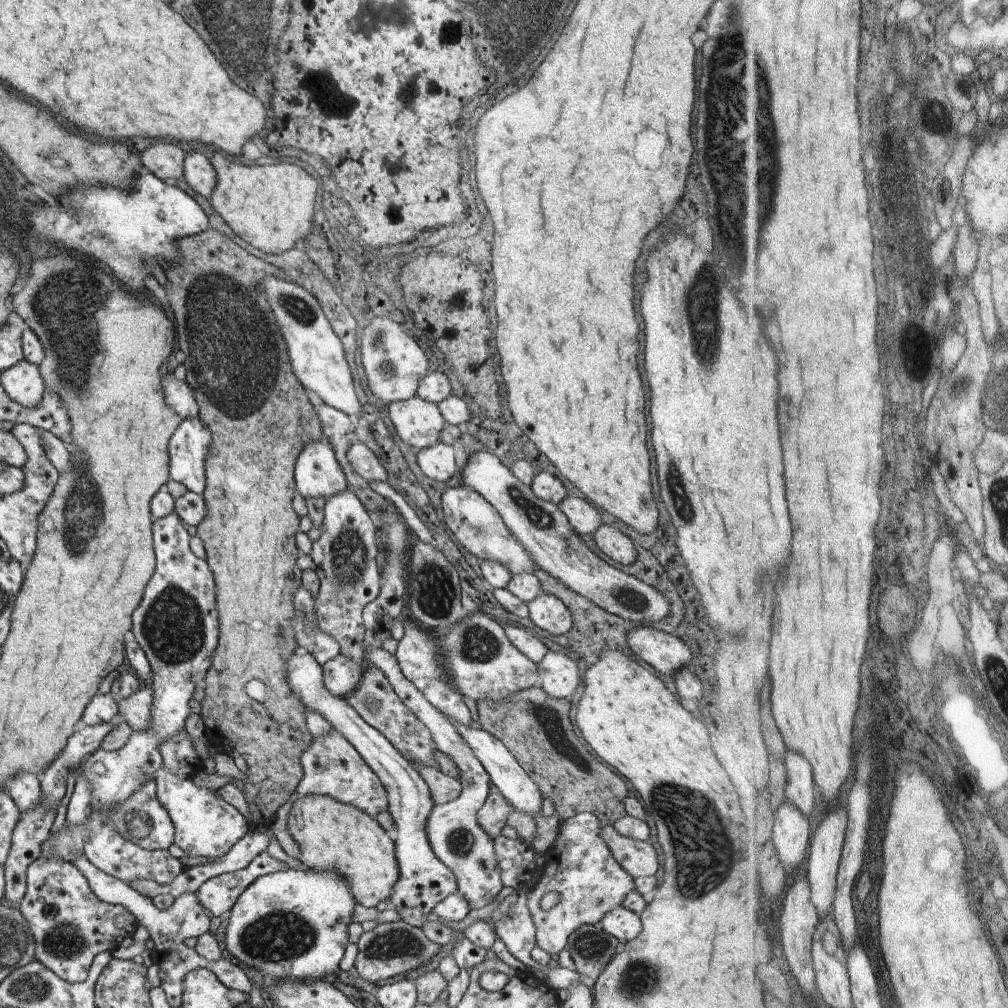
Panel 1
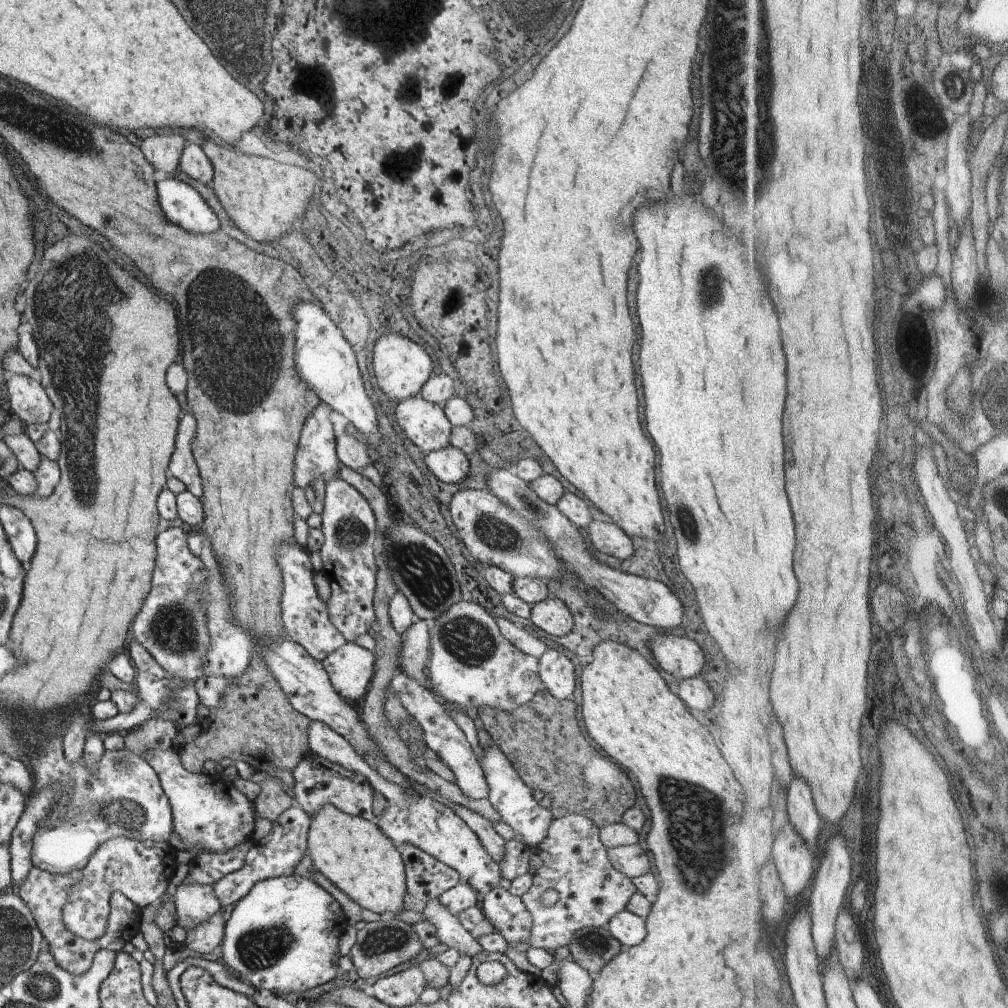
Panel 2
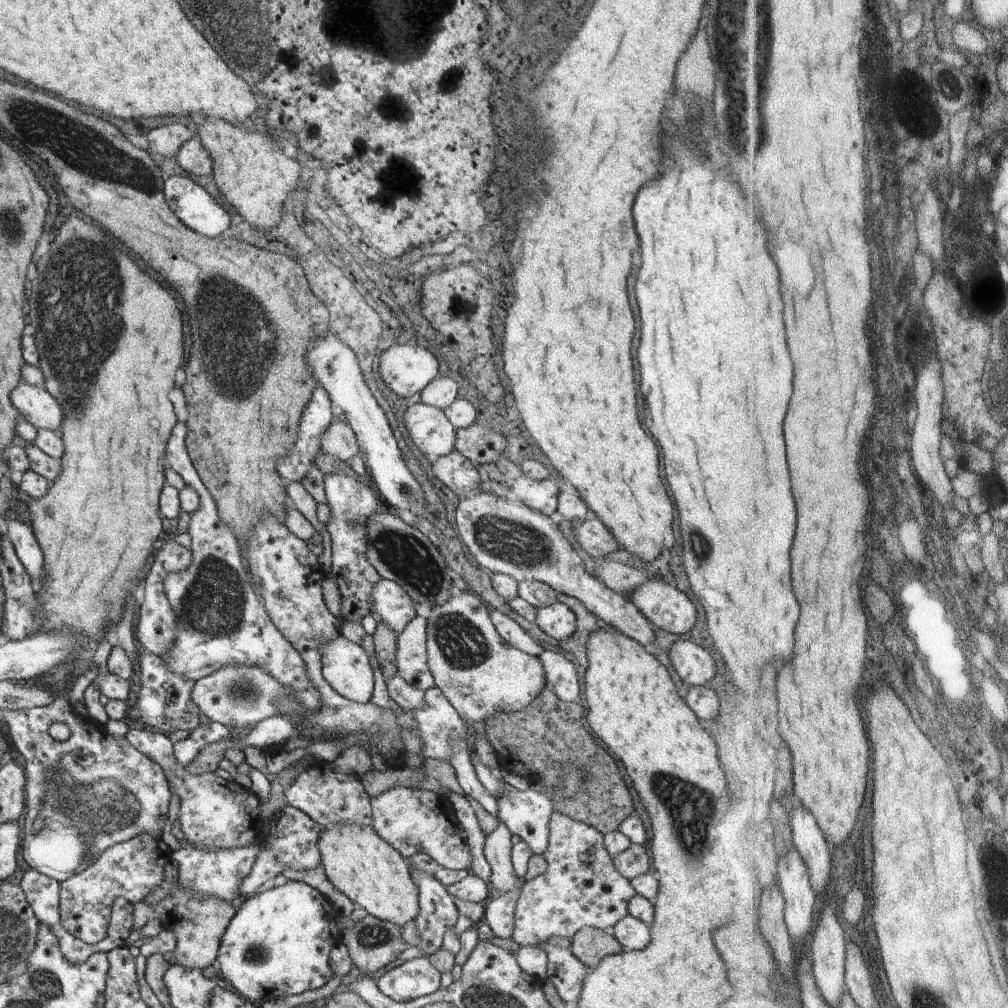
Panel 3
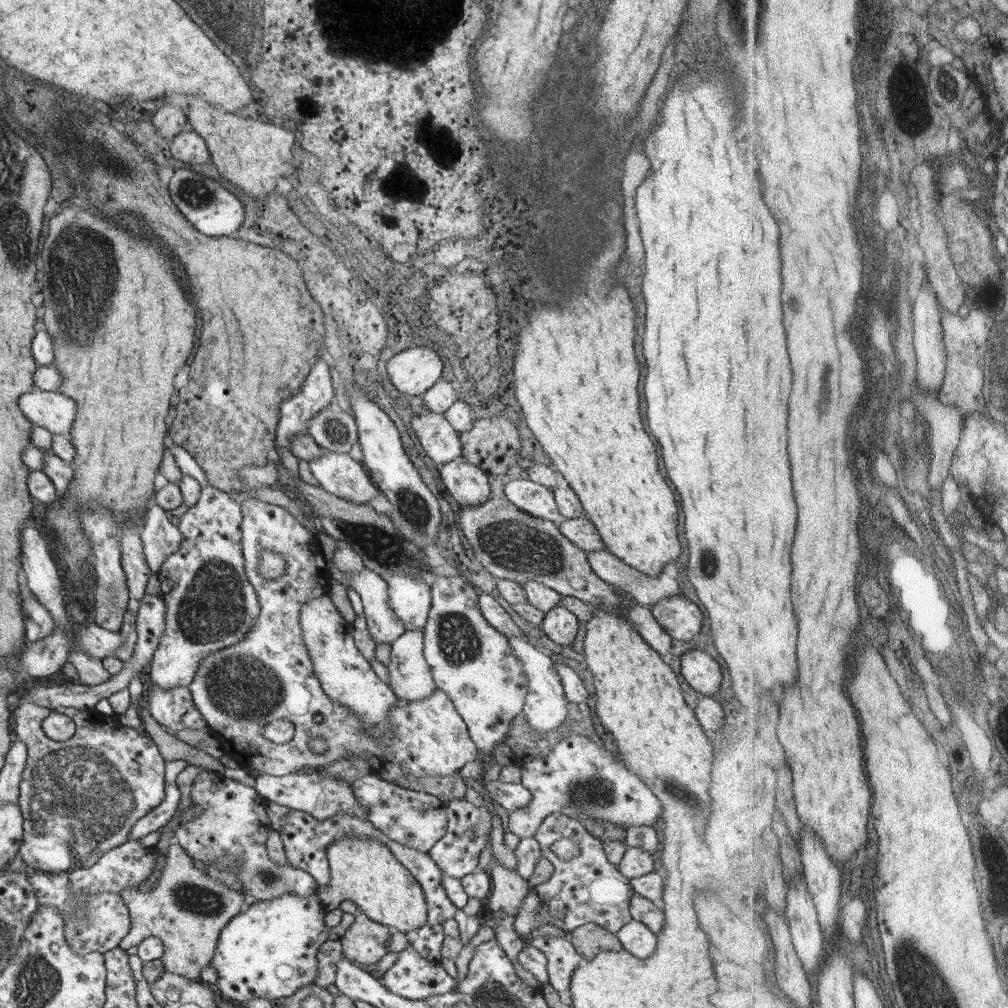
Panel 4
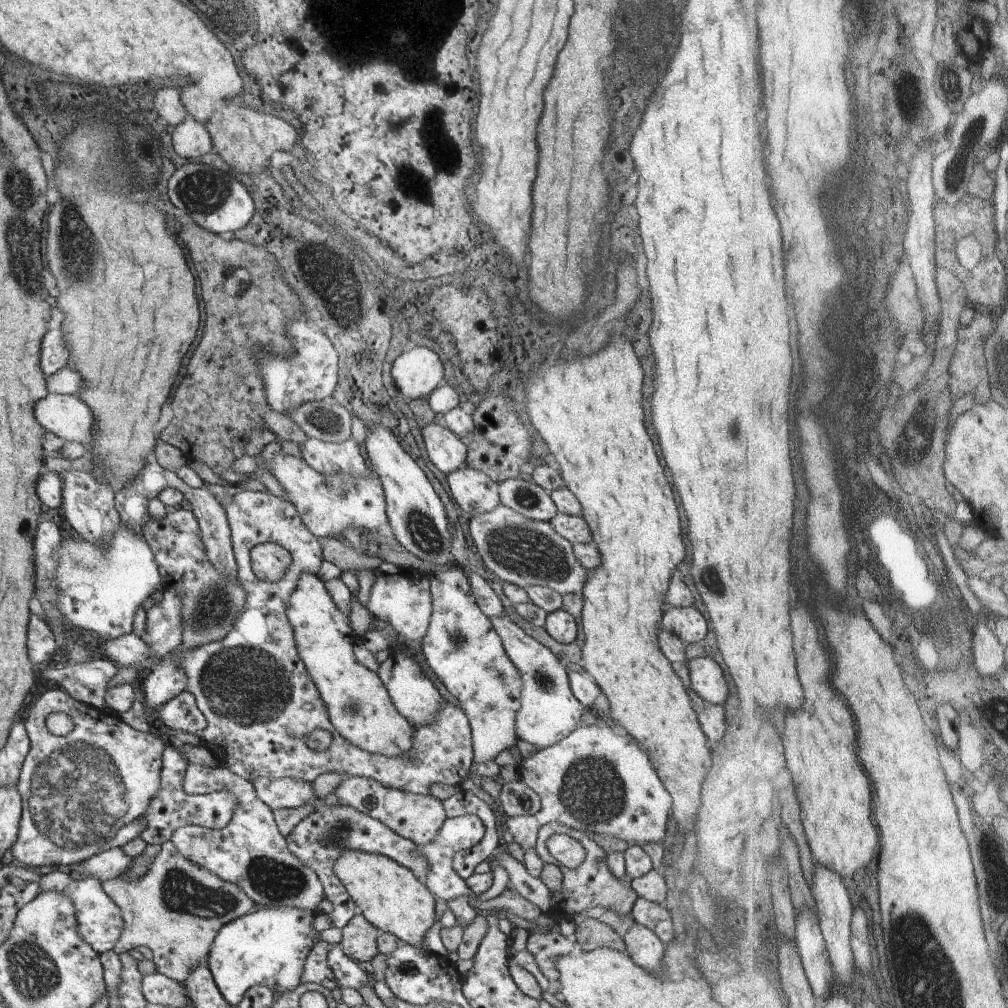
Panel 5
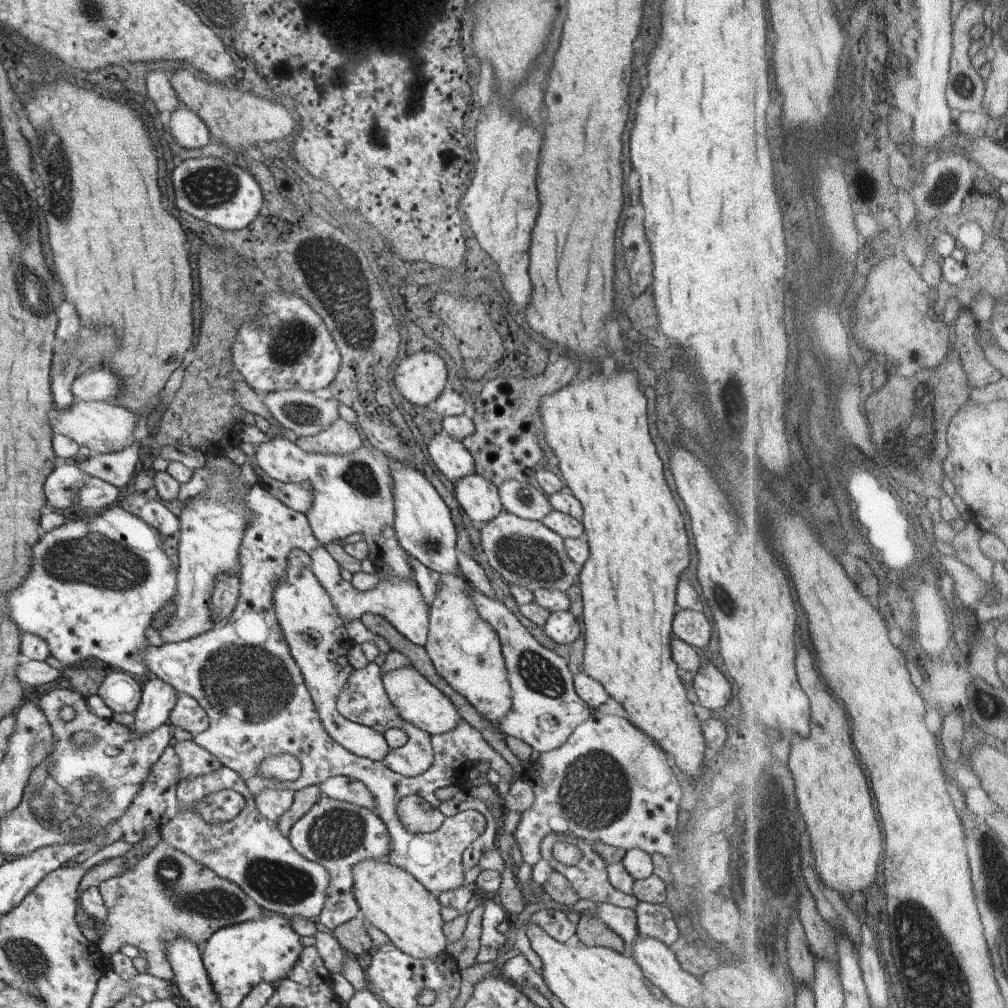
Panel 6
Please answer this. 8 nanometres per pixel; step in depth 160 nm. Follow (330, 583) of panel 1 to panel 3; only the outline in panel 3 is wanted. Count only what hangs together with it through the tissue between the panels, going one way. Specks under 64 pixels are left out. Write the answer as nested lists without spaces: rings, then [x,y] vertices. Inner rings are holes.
[[[328,473],[324,478],[326,503],[332,518],[326,527],[330,533],[334,553],[331,555],[331,574],[340,588],[342,598],[341,620],[360,623],[363,616],[372,614],[372,590],[381,580],[380,574],[366,560],[366,522],[377,512],[378,499],[372,488],[363,483],[362,478],[346,474]]]

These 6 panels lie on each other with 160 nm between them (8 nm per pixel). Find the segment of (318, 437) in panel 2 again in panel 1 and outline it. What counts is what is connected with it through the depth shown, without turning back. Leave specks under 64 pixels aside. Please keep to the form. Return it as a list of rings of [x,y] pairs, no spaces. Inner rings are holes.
[[[324,438],[304,446],[297,456],[295,483],[297,492],[305,499],[327,499],[348,489],[334,449]]]

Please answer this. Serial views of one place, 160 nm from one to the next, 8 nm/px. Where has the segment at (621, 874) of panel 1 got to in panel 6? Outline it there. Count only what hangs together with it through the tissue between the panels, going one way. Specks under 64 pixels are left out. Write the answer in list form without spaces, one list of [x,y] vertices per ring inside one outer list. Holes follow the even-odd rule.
[[[551,832],[542,839],[540,852],[541,858],[544,859],[554,871],[562,873],[568,879],[568,882],[572,885],[573,891],[576,892],[580,899],[586,898],[586,900],[592,900],[593,905],[608,903],[625,909],[635,909],[637,907],[639,900],[633,894],[618,891],[617,888],[614,888],[614,886],[610,884],[607,873],[608,865],[605,863],[605,860],[593,849],[592,844],[590,844],[587,840],[575,837],[571,834]],[[556,841],[571,842],[576,844],[576,846],[578,846],[578,848],[582,851],[582,858],[580,859],[580,862],[571,867],[558,862],[554,858],[552,852],[552,845]]]

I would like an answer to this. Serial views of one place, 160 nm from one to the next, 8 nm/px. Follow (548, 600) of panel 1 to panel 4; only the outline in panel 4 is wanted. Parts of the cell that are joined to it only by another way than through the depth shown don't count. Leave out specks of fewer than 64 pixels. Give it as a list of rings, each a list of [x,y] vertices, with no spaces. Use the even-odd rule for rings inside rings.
[[[558,605],[545,613],[542,629],[556,644],[572,644],[577,636],[578,624],[575,614]]]

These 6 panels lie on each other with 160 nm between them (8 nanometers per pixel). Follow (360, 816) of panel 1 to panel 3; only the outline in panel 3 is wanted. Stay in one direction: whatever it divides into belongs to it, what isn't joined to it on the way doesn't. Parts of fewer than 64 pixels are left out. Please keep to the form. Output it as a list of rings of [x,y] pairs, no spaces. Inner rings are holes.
[[[340,824],[320,832],[318,851],[328,881],[352,903],[358,903],[369,916],[405,927],[420,912],[419,890],[410,866],[390,844],[378,836],[371,825]]]

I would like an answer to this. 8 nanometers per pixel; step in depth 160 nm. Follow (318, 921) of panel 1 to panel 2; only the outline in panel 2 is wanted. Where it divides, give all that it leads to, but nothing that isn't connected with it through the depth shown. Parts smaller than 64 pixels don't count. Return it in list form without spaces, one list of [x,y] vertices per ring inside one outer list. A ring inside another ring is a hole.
[[[286,873],[277,877],[268,877],[263,881],[257,882],[246,896],[243,896],[230,914],[230,918],[225,922],[225,938],[222,943],[222,958],[225,963],[234,970],[235,976],[250,983],[255,989],[266,988],[270,992],[281,996],[287,992],[304,992],[320,984],[326,984],[329,980],[335,978],[338,974],[339,958],[338,942],[340,936],[346,930],[346,916],[340,903],[324,888],[320,887],[310,877],[303,877],[298,874]]]

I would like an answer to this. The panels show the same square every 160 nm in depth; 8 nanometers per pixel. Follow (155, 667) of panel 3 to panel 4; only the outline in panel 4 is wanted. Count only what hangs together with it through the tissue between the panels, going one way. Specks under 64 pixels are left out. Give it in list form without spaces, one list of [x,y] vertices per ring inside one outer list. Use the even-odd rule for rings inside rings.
[[[152,686],[148,694],[148,711],[168,732],[207,730],[207,723],[196,709],[188,687],[160,690]]]

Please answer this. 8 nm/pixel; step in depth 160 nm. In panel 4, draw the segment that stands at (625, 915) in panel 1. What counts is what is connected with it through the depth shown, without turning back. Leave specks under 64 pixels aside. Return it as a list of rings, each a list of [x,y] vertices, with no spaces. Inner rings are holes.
[[[632,919],[622,925],[616,935],[624,950],[639,959],[649,957],[656,950],[658,936],[637,920]]]

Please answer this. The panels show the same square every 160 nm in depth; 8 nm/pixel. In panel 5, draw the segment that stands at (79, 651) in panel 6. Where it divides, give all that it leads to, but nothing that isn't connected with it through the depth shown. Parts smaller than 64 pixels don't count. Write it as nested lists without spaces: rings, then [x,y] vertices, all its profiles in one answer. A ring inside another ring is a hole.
[[[122,524],[104,549],[94,543],[84,541],[76,535],[74,535],[74,540],[63,540],[60,547],[59,565],[54,576],[59,588],[57,607],[61,612],[63,625],[69,631],[78,634],[82,630],[96,632],[102,642],[133,632],[135,612],[156,589],[162,588],[163,577],[151,546],[142,535],[138,535]]]

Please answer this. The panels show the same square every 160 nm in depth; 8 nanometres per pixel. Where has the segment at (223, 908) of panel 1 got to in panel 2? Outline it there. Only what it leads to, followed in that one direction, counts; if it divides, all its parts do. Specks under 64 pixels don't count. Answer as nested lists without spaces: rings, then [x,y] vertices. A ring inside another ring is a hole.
[[[294,803],[273,821],[273,829],[263,841],[254,842],[254,848],[250,848],[245,856],[244,866],[236,872],[227,874],[213,884],[213,891],[221,906],[236,904],[243,896],[252,890],[252,887],[268,877],[277,877],[291,873],[296,869],[300,859],[307,854],[307,832],[311,818],[306,811]]]

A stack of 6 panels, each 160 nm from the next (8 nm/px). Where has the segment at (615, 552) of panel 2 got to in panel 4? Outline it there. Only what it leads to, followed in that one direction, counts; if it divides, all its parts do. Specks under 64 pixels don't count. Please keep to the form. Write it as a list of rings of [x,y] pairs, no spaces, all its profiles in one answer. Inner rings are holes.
[[[587,516],[565,519],[559,526],[560,532],[584,552],[606,549],[597,528]]]

